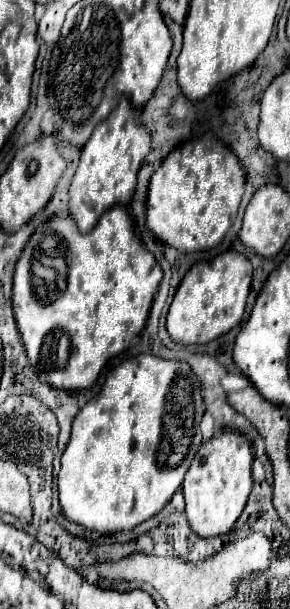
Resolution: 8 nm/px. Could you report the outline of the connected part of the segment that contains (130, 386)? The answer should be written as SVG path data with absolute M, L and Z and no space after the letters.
M138 355L112 369L102 391L78 411L72 423L70 443L62 455L58 491L66 519L100 535L108 535L116 531L130 531L162 511L182 485L184 473L200 449L202 435L198 425L202 415L204 403L200 381L186 361Z

